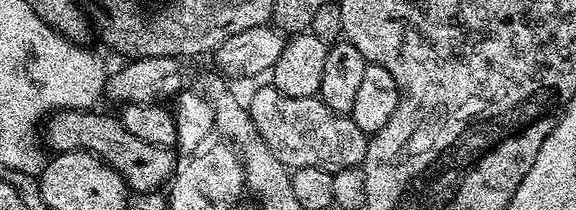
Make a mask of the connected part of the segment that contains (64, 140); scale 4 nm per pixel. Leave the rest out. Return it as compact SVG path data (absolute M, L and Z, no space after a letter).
M88 109L57 110L44 122L44 144L50 150L53 148L54 154L86 149L88 153L95 154L105 164L111 166L134 194L149 193L152 189L159 188L161 184L162 188L175 172L174 150L164 145L143 143L143 139L135 139L131 131L124 129L114 114L112 117L109 113L97 112Z

